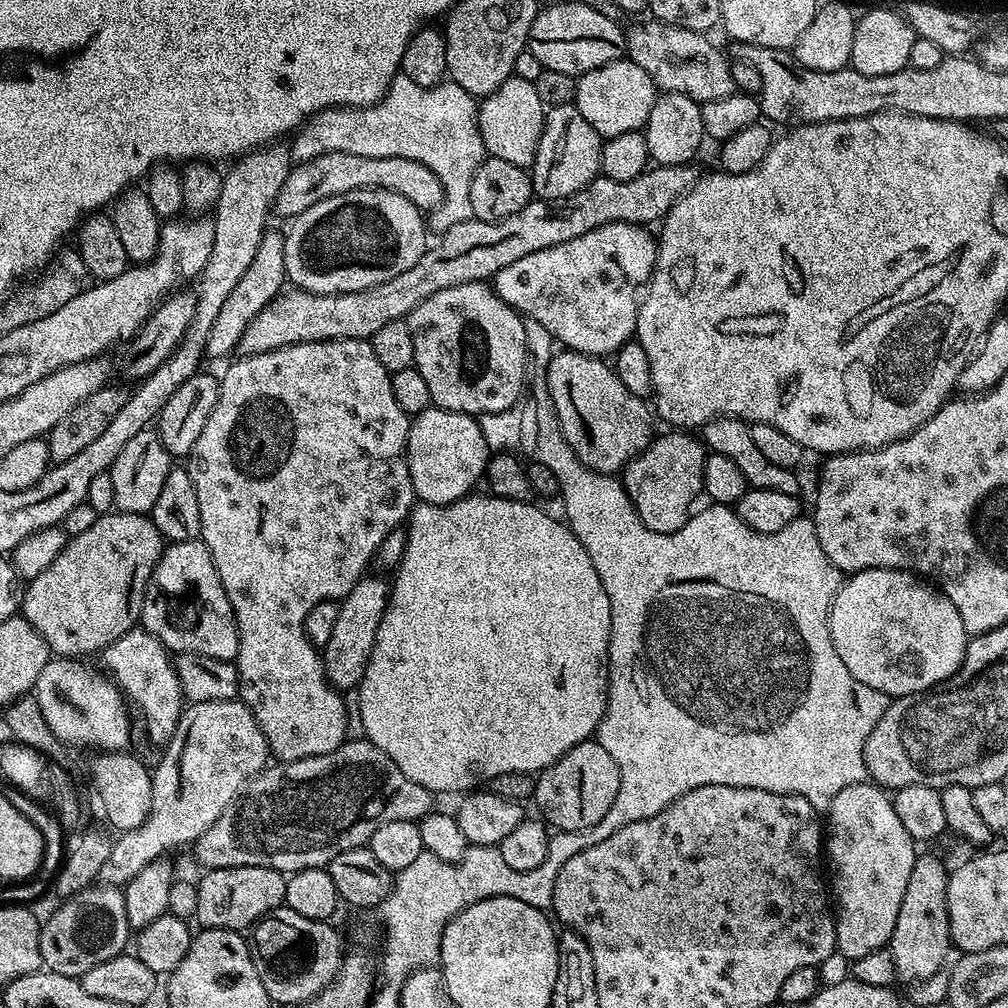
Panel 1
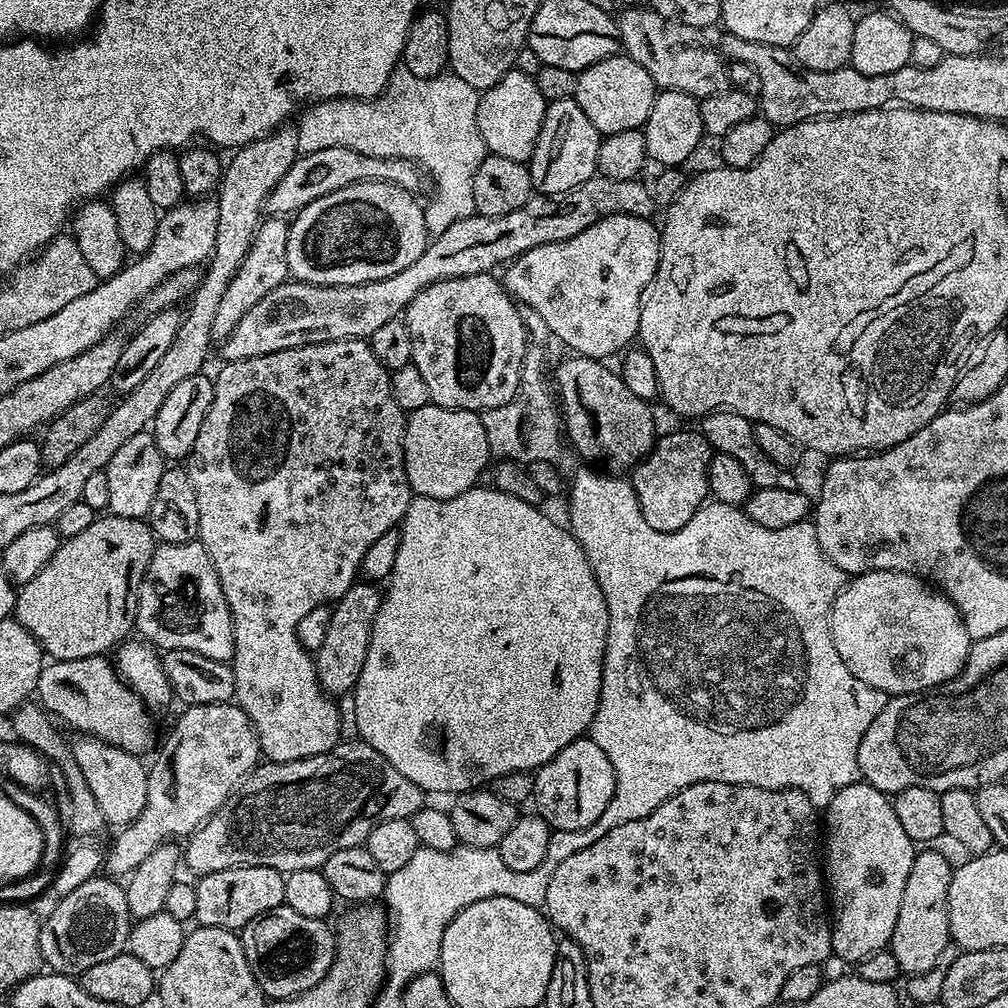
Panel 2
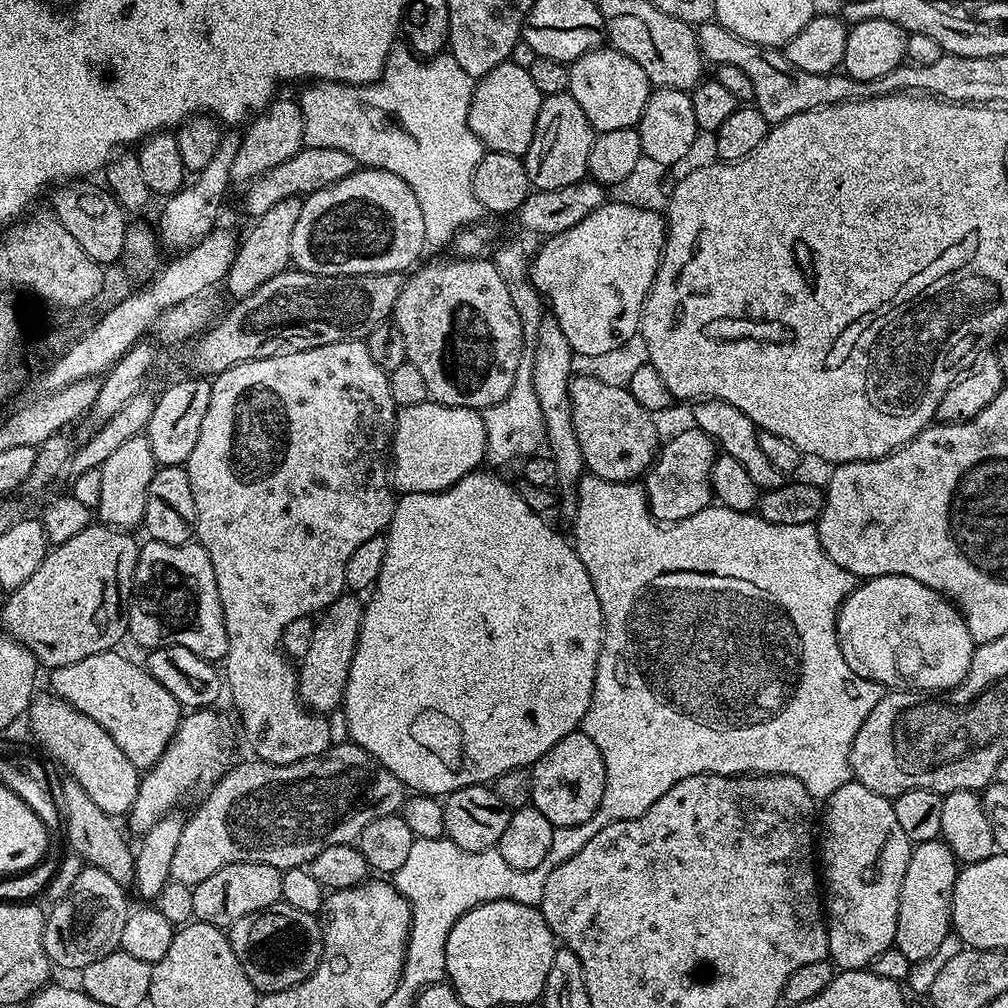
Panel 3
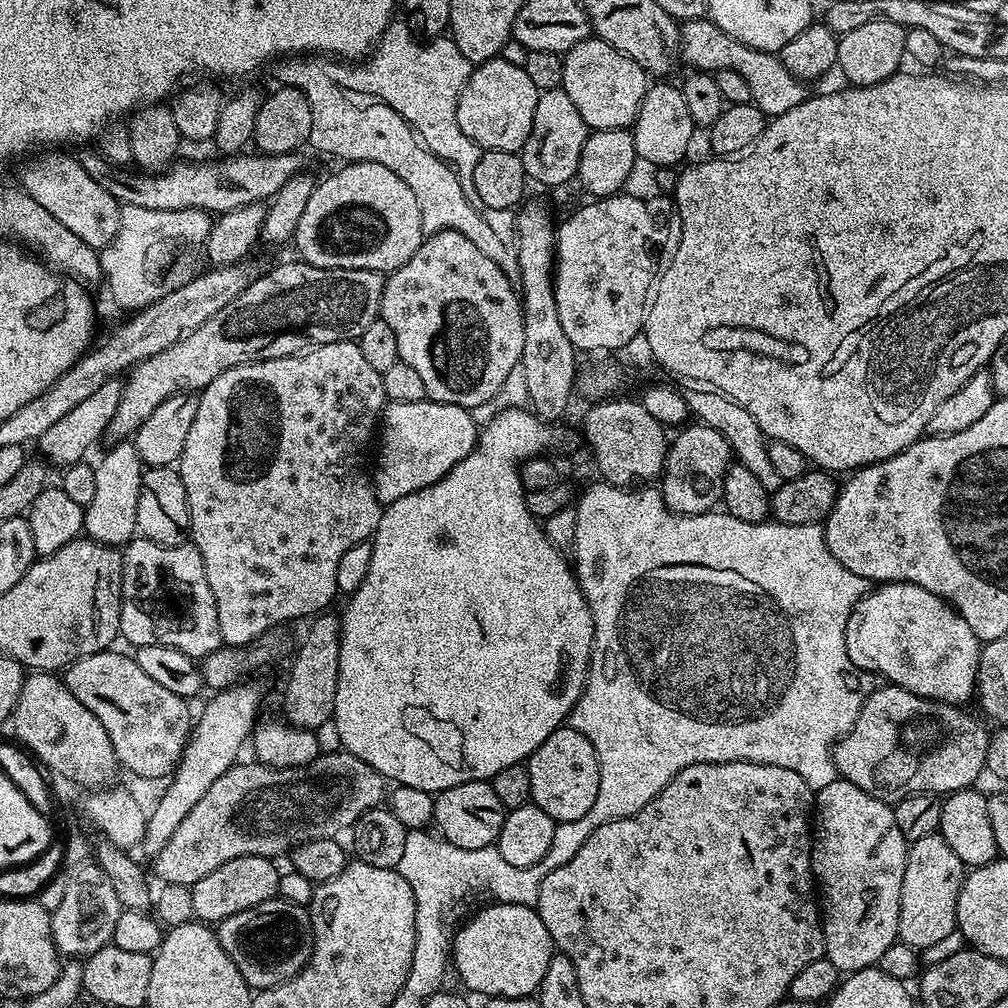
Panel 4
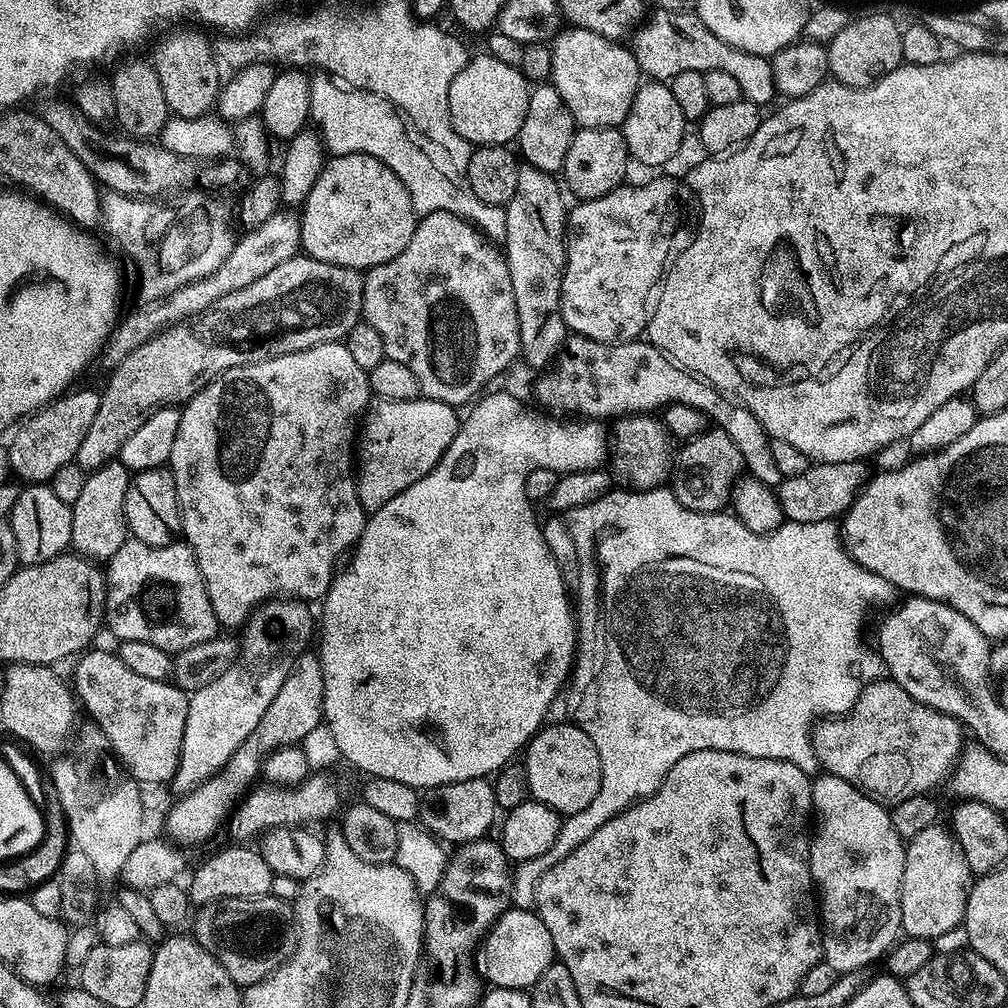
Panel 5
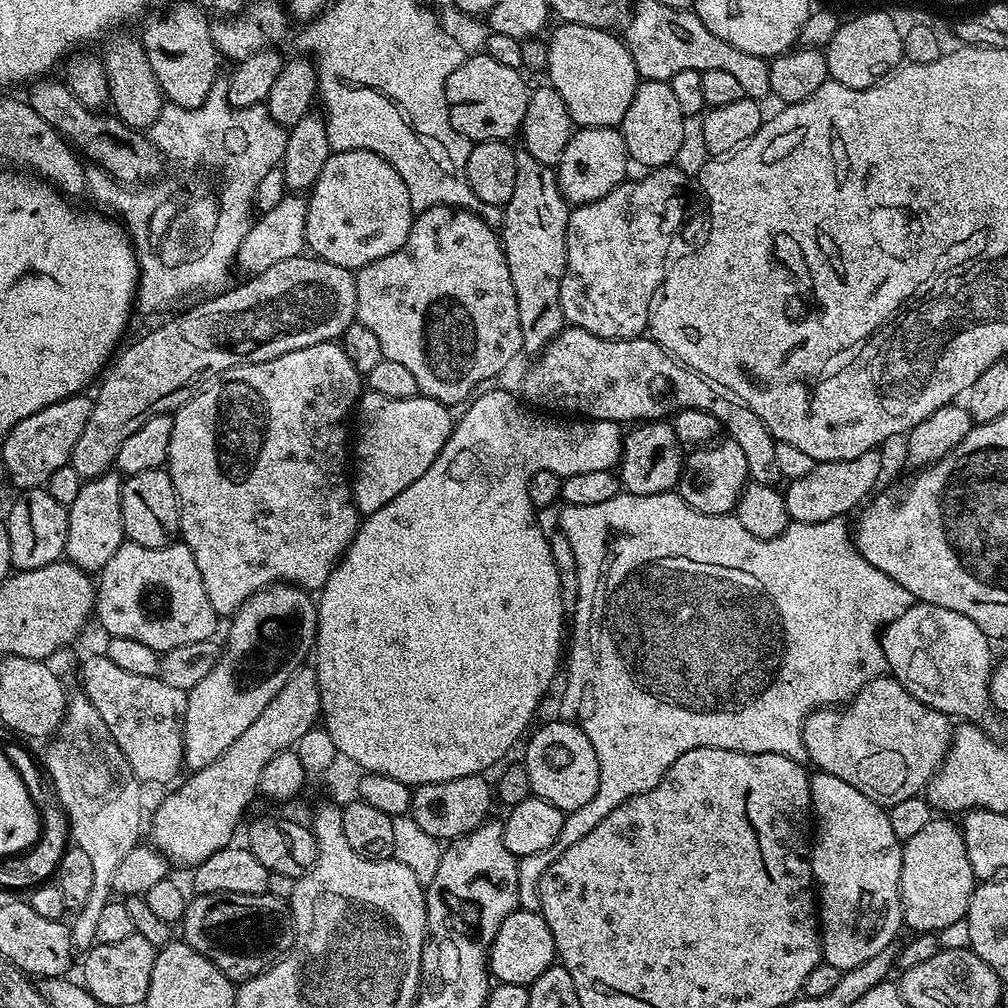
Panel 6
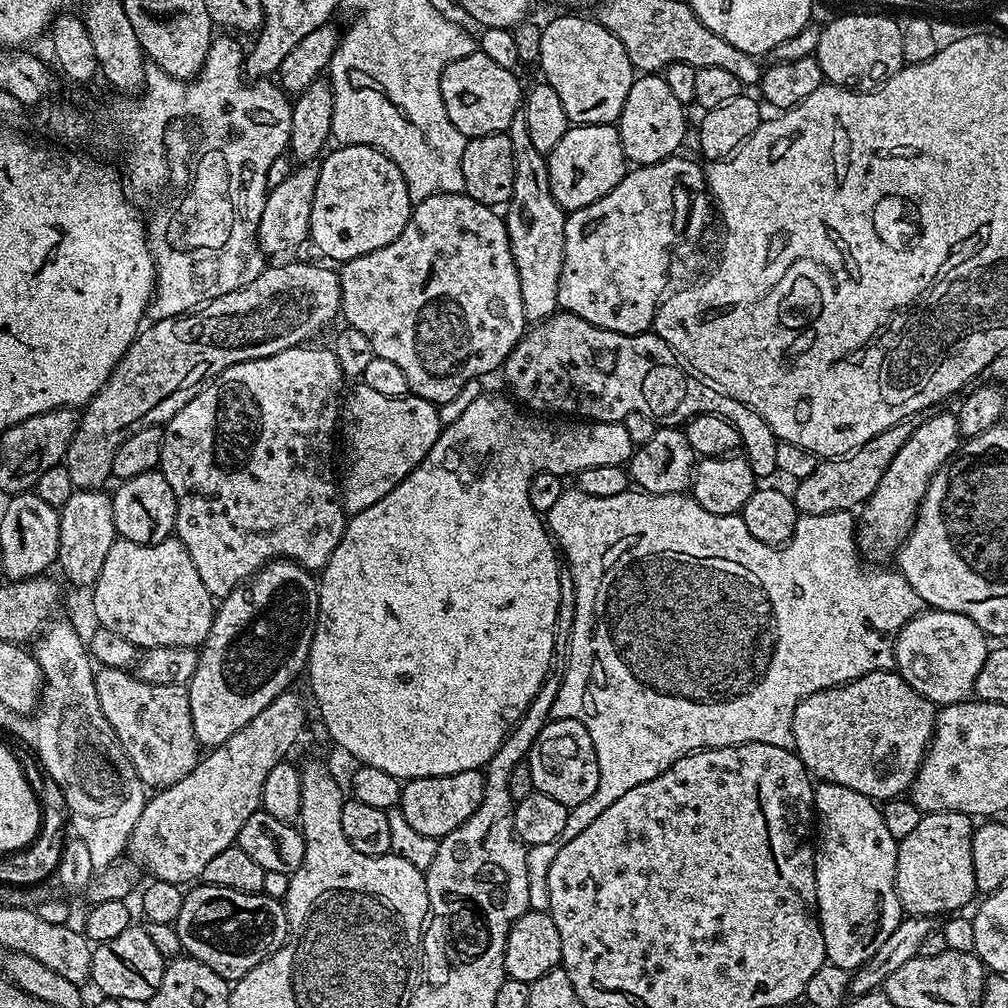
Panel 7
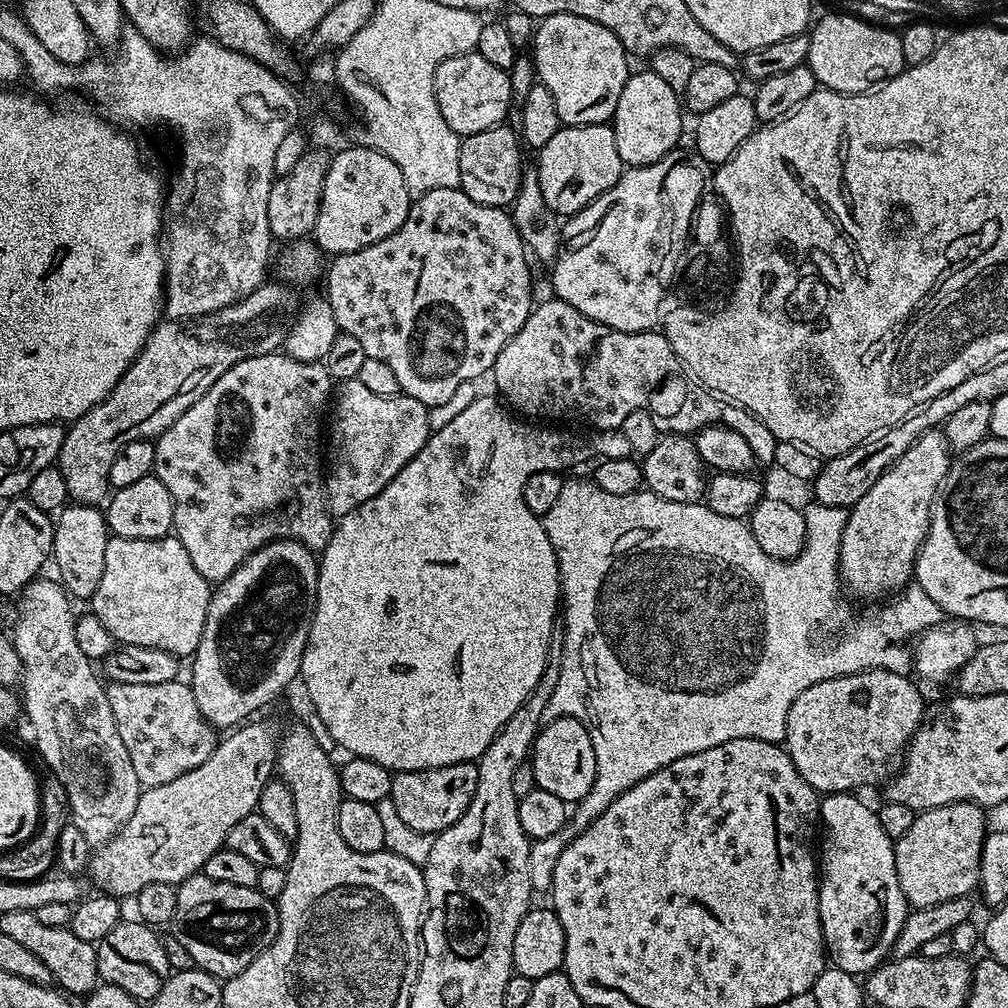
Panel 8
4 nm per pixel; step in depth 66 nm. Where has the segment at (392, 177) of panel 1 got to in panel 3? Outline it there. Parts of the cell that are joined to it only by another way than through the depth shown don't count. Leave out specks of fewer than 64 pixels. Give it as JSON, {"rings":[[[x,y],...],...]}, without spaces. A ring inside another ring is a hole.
{"rings":[[[305,146],[300,149],[298,154],[294,154],[294,158],[286,158],[286,162],[274,166],[268,172],[263,172],[257,180],[251,181],[246,188],[248,193],[244,196],[244,206],[252,218],[257,218],[266,214],[266,210],[270,210],[282,199],[296,196],[307,198],[313,192],[322,190],[326,186],[334,186],[334,182],[354,174],[357,170],[356,160],[350,154],[346,154],[344,150]]]}

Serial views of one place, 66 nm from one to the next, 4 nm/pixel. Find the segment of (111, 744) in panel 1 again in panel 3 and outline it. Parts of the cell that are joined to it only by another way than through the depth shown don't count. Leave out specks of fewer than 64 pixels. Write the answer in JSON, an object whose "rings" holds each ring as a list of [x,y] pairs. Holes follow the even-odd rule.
{"rings":[[[113,650],[90,654],[90,658],[82,658],[82,662],[51,669],[50,692],[98,722],[98,726],[118,742],[122,754],[126,754],[136,768],[147,770],[153,768],[158,758],[162,758],[166,746],[170,746],[182,719],[182,709],[166,686],[154,682],[152,675],[141,665],[139,668],[134,661],[118,653]]]}

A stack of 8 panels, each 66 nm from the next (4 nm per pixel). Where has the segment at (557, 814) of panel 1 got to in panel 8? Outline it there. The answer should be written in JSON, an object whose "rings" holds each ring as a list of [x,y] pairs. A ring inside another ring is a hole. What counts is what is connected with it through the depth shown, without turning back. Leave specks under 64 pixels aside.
{"rings":[[[573,716],[549,720],[541,727],[536,734],[536,741],[532,744],[530,763],[536,786],[542,790],[550,790],[550,794],[562,798],[569,806],[586,798],[596,781],[592,739],[586,726],[582,726],[582,722],[578,722]]]}

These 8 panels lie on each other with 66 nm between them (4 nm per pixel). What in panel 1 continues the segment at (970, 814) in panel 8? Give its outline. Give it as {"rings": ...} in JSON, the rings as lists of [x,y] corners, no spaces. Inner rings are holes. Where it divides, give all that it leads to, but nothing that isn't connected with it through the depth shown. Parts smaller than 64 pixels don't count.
{"rings":[[[917,855],[914,870],[910,870],[910,882],[906,882],[906,898],[902,898],[898,922],[894,922],[894,934],[890,941],[894,970],[901,985],[913,986],[937,974],[943,958],[953,947],[948,921],[950,872],[945,861],[940,860],[934,856]]]}

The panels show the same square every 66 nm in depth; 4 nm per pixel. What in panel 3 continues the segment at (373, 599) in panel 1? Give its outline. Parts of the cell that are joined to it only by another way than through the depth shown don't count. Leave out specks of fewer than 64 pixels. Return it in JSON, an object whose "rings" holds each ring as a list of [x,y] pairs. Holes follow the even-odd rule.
{"rings":[[[345,594],[338,597],[329,608],[325,608],[319,619],[316,620],[314,638],[310,640],[310,650],[298,661],[298,679],[300,681],[300,701],[305,708],[321,714],[332,714],[332,711],[341,707],[346,690],[346,682],[350,678],[350,662],[354,662],[354,650],[358,646],[358,634],[364,621],[364,604],[356,596]]]}

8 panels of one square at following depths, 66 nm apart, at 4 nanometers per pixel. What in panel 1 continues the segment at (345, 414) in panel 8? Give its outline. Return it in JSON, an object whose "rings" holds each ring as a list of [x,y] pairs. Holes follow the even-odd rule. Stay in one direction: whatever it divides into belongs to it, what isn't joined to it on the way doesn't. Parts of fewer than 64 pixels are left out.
{"rings":[[[433,406],[411,417],[408,425],[408,465],[417,501],[452,504],[455,500],[464,499],[479,480],[481,483],[489,455],[488,443],[475,416]]]}

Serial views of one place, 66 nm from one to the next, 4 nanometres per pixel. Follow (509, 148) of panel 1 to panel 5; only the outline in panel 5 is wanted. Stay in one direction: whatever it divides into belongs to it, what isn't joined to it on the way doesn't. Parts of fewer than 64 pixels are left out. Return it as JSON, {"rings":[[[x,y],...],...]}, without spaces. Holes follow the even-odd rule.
{"rings":[[[487,54],[473,55],[466,66],[454,74],[448,101],[450,122],[462,139],[473,146],[508,146],[519,137],[522,122],[526,119],[526,106],[530,106],[530,81],[519,68],[506,66],[506,62],[498,62],[498,58]]]}

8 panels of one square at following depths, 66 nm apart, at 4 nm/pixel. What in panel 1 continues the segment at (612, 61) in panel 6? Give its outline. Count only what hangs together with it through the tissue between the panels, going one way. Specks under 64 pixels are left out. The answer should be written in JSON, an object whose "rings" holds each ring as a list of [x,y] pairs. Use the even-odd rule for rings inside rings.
{"rings":[[[621,58],[581,74],[576,81],[574,103],[582,118],[586,118],[602,138],[607,138],[641,131],[650,118],[650,110],[654,110],[657,95],[658,89],[650,74],[633,60]]]}

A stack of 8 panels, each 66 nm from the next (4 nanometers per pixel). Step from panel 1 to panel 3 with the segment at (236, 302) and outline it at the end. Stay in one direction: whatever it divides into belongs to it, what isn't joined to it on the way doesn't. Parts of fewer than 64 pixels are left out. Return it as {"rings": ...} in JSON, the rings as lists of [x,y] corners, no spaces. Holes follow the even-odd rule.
{"rings":[[[301,197],[282,199],[270,210],[266,210],[266,214],[257,217],[257,225],[252,227],[245,240],[243,238],[239,243],[233,264],[224,279],[224,286],[227,286],[232,297],[240,299],[248,296],[263,282],[287,271],[292,258],[290,239],[293,238],[294,225],[298,222],[302,204]]]}

